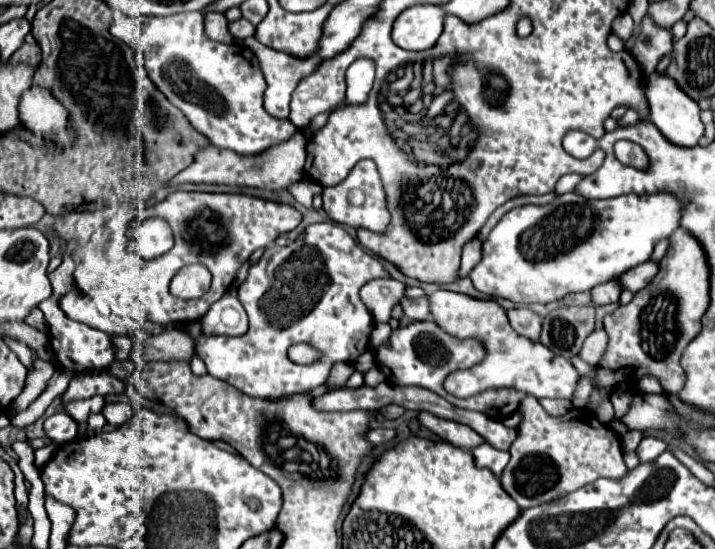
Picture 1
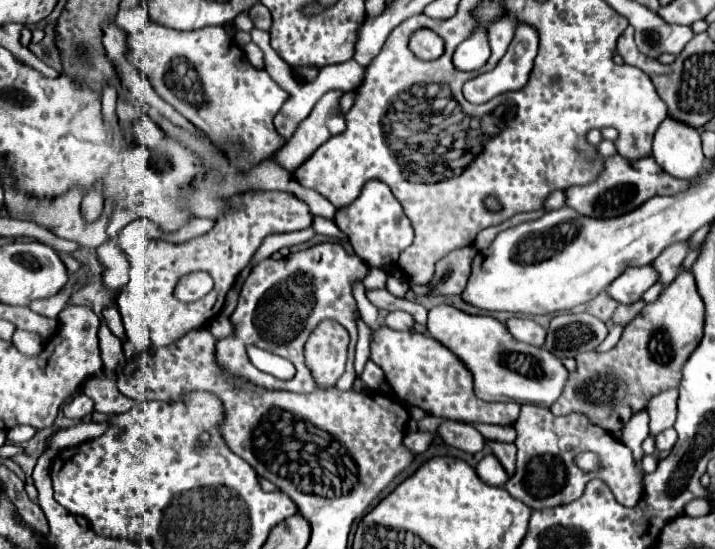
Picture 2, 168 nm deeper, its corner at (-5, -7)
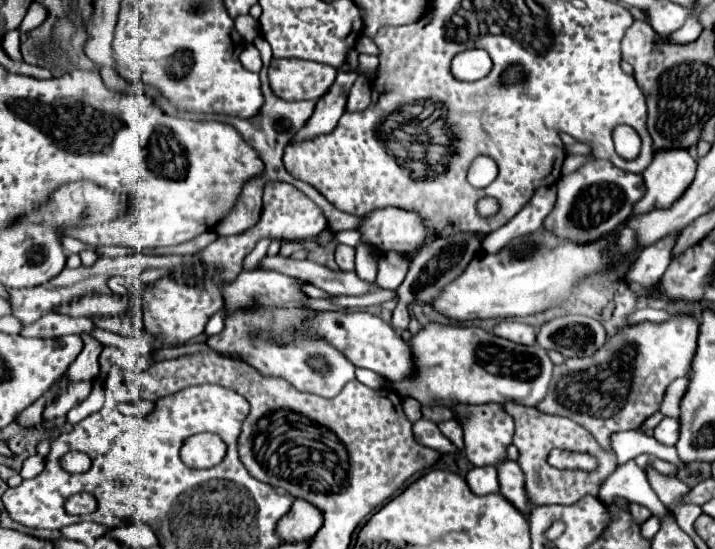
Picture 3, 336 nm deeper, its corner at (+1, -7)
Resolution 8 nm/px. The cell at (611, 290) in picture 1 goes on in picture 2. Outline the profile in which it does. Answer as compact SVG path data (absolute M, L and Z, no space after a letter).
M651 266L627 268L627 272L623 272L623 276L619 276L607 288L607 294L621 304L633 304L641 300L641 294L655 282L657 282L657 272Z

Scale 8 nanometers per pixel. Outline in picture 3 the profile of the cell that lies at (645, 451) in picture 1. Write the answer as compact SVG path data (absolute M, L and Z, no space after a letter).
M663 418L655 428L655 438L661 440L661 444L677 444L679 428L681 428L679 418Z

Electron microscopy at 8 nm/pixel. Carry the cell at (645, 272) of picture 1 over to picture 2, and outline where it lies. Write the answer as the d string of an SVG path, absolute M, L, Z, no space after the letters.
M685 242L673 244L667 250L663 250L663 254L651 264L657 270L657 274L659 274L657 282L663 284L663 286L671 284L671 280L677 276L679 268L681 268L685 256L687 256L687 244Z

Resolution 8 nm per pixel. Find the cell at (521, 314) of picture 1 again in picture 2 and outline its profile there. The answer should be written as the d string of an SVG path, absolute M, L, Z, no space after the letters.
M509 318L505 324L517 340L521 340L525 344L533 344L533 346L545 344L547 330L543 326L539 326L535 320L531 320L531 318Z

